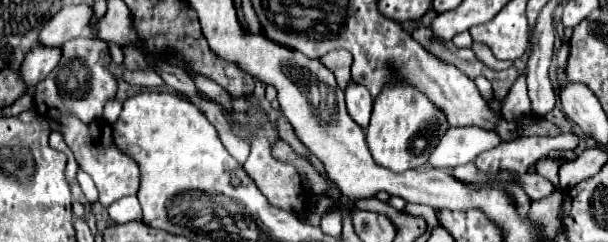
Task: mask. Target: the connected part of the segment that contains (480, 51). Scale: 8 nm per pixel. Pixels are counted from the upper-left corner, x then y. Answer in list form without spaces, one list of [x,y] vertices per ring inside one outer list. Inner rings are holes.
[[[472,44],[472,50],[474,54],[488,66],[488,68],[494,68],[494,70],[504,70],[504,68],[510,68],[512,62],[502,62],[498,58],[494,58],[492,50],[486,46],[486,44]]]

